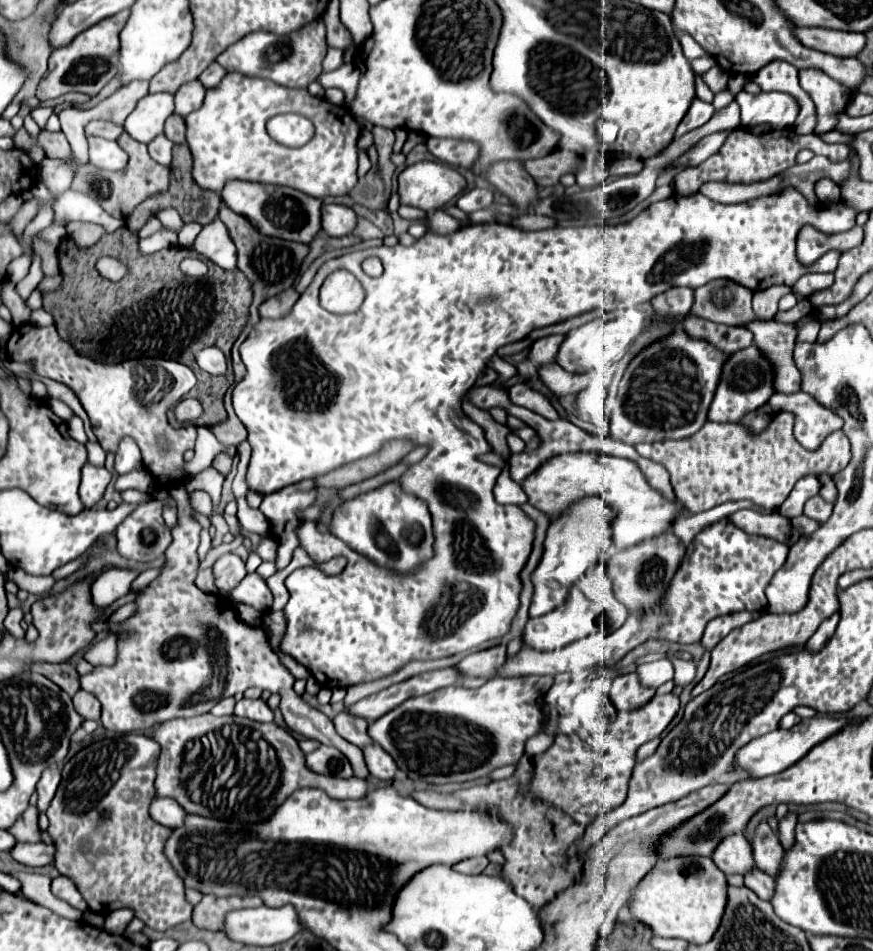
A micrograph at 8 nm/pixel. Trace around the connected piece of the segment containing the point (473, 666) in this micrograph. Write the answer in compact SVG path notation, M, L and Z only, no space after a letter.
M497 645L497 647L491 647L491 649L485 649L485 651L477 651L477 653L471 653L467 655L459 665L457 669L467 675L467 677L485 677L485 679L491 679L495 677L495 671L505 663L507 655L505 655L505 645Z

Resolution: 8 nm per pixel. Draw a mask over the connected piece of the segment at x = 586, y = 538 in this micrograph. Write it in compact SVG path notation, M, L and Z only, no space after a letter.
M597 495L593 497L583 497L569 505L565 513L561 513L547 529L547 539L545 539L545 553L543 559L533 573L533 583L535 583L535 595L529 607L529 617L539 617L555 607L559 607L567 593L569 587L595 563L601 561L601 557L609 551L611 547L611 521L615 519L615 511Z

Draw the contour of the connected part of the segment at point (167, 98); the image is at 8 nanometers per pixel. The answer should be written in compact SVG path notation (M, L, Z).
M155 93L145 95L133 113L125 119L125 131L139 143L149 143L153 137L163 133L165 119L173 113L173 95Z

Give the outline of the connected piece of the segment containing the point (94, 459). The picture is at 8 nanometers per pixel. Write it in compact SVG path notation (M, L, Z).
M87 443L87 451L89 451L89 461L91 465L105 465L105 451L101 449L99 443Z

